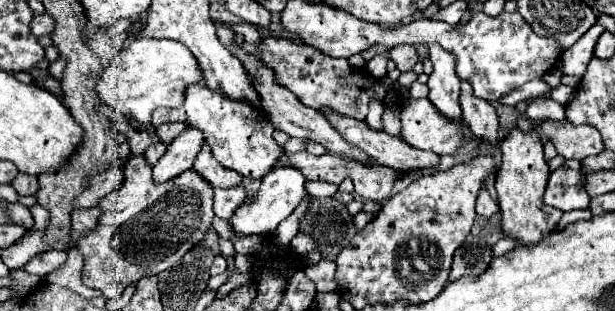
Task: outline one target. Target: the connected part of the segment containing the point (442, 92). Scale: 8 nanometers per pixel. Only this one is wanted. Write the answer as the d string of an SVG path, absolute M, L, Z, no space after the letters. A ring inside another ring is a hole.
M439 43L429 45L431 63L433 63L433 75L427 81L429 95L427 99L435 105L435 109L451 119L461 119L461 107L459 107L459 77L455 73L455 59L449 55Z

